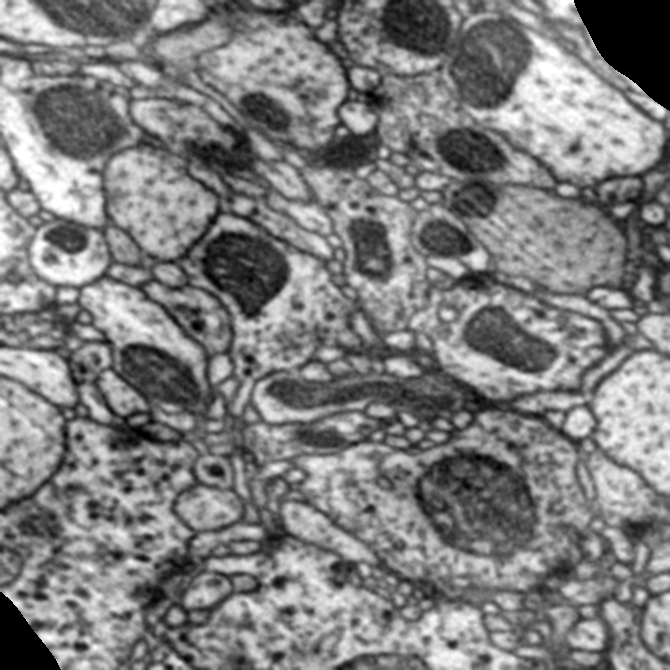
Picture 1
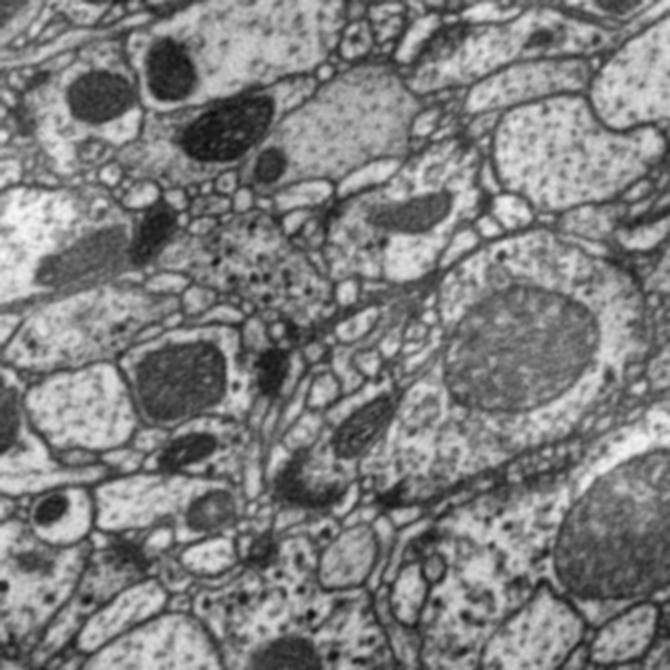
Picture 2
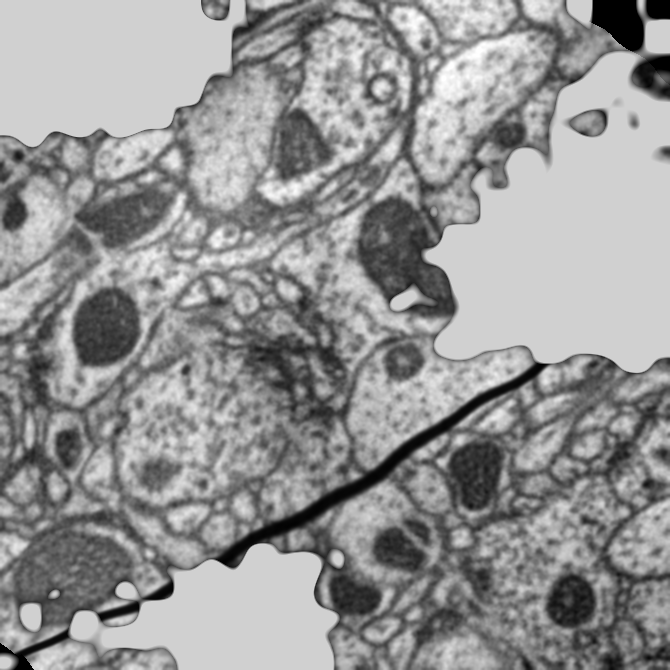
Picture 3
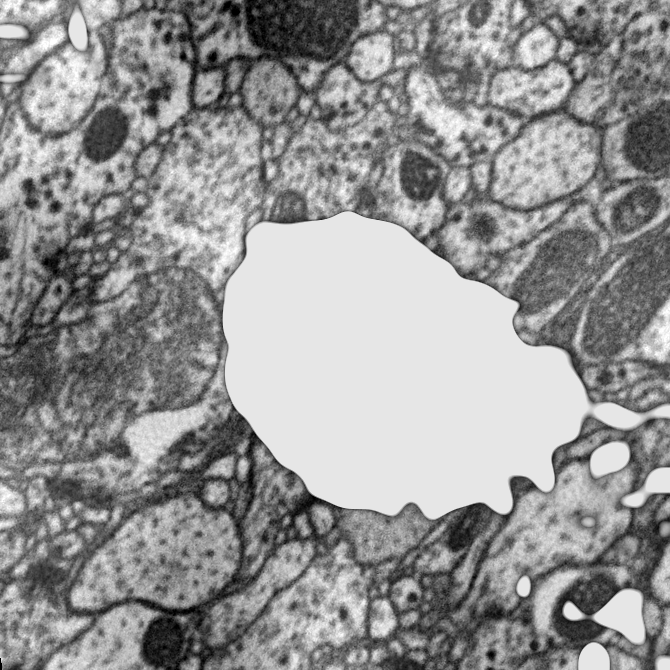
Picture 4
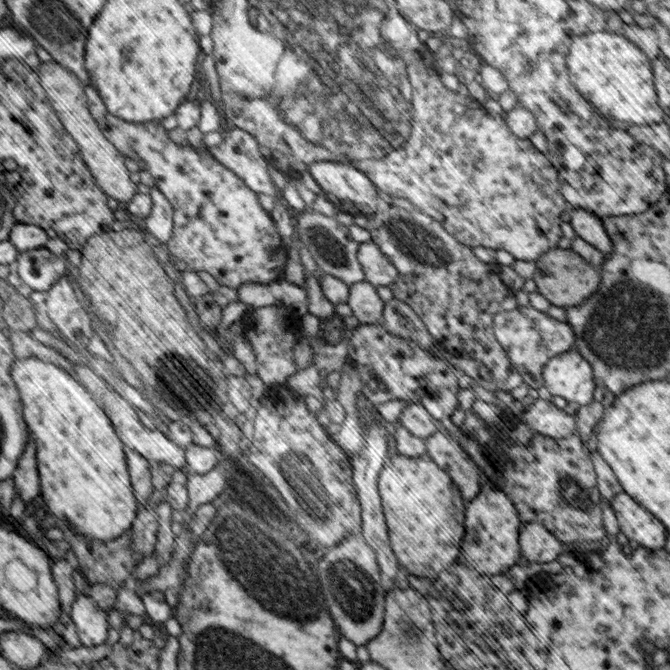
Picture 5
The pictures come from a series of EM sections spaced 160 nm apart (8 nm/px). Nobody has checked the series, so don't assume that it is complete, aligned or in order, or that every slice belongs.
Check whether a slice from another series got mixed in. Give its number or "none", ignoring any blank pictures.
3

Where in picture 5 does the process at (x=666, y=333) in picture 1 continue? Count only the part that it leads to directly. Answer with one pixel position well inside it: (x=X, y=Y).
(x=64, y=92)

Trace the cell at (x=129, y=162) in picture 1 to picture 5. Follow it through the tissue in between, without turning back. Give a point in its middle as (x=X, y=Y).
(x=425, y=511)

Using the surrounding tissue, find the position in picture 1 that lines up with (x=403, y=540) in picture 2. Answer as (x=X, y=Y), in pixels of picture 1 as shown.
(x=253, y=541)

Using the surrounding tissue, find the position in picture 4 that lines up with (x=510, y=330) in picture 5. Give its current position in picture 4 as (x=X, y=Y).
(x=340, y=120)

